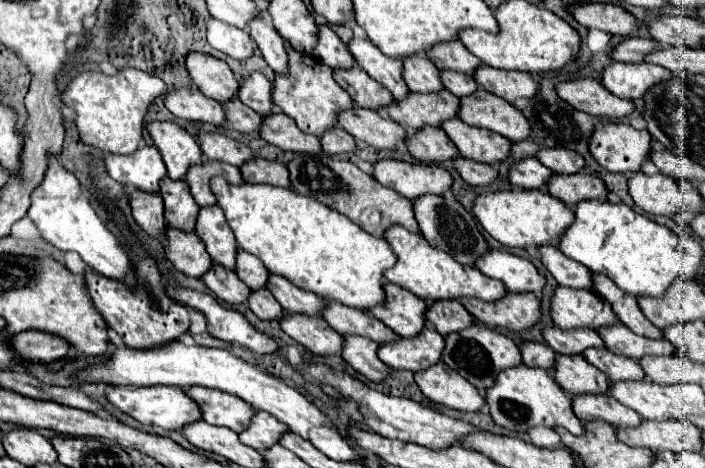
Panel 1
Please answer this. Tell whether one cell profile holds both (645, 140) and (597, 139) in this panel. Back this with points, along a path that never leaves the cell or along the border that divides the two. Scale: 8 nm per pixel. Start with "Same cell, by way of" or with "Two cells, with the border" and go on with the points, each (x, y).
Same cell, by way of (636, 145), (619, 146)

